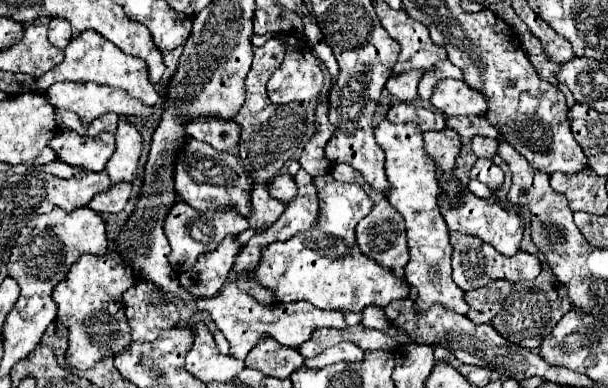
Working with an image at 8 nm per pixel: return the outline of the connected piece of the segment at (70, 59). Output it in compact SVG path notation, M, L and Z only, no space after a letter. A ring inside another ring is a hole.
M82 32L76 38L70 40L68 48L64 50L64 62L58 64L56 68L48 70L44 76L36 78L36 86L40 92L44 92L46 88L50 88L54 82L62 82L62 80L70 80L70 82L94 82L100 86L110 86L110 88L120 88L126 90L128 96L140 100L146 106L154 106L158 102L158 92L152 86L152 82L148 80L148 68L144 64L144 60L134 58L130 54L124 54L120 48L116 48L110 40L106 40L104 36L100 36L98 32Z

